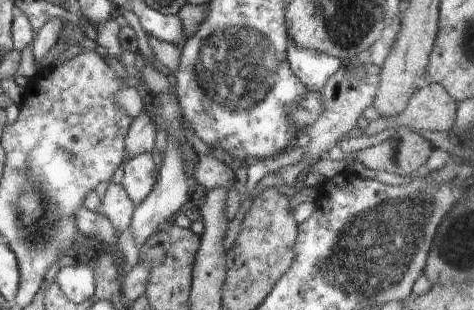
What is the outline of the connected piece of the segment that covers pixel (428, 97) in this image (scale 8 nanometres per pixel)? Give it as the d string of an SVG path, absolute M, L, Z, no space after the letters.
M427 83L412 94L406 109L396 116L396 121L400 127L410 128L414 132L430 129L450 133L455 124L457 105L442 85Z

